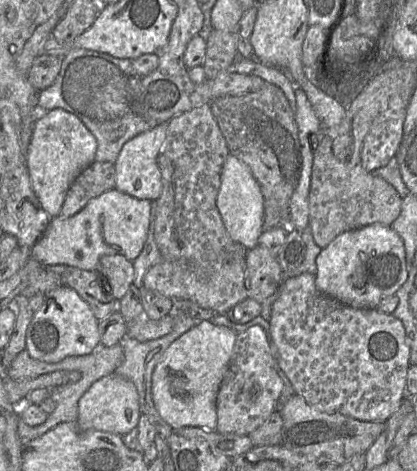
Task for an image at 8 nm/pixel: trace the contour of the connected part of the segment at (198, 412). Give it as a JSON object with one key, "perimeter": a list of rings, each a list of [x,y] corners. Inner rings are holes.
{"perimeter":[[[204,320],[164,352],[152,375],[152,397],[160,416],[172,428],[194,426],[215,431],[218,391],[228,370],[237,336],[233,329]]]}

